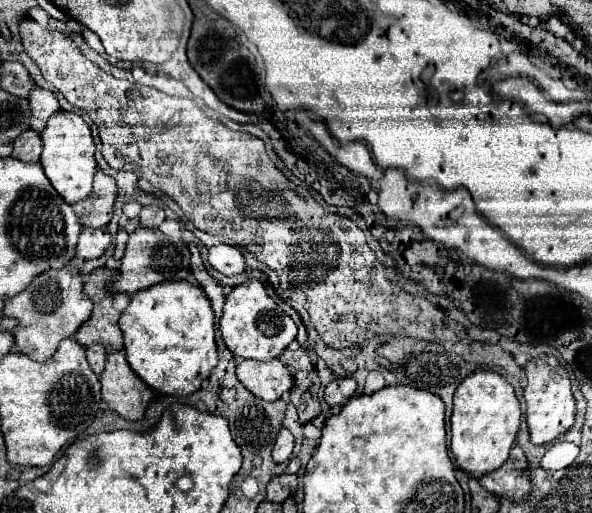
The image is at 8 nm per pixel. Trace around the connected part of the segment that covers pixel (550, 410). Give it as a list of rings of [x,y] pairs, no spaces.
[[[552,354],[536,356],[526,366],[528,386],[524,388],[526,398],[526,422],[530,430],[530,442],[540,446],[546,442],[556,440],[560,434],[564,434],[572,424],[576,416],[576,400],[570,390],[570,376],[568,370],[558,362]]]

